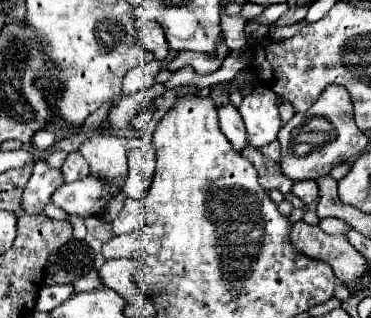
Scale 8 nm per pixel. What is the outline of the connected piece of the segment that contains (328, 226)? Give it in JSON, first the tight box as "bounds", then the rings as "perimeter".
{"bounds":[318,218,350,234],"perimeter":[[[322,218],[318,222],[318,228],[322,228],[322,232],[326,234],[344,234],[350,226],[338,218]]]}

